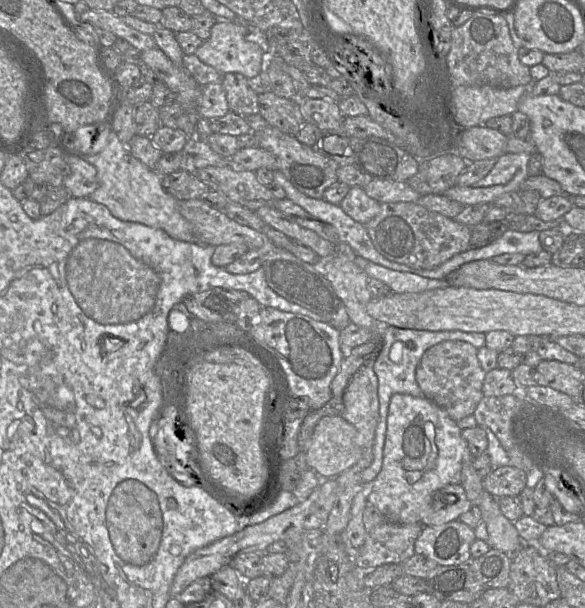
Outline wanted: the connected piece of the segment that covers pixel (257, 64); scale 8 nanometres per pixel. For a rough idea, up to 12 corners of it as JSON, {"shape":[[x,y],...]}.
{"shape":[[233,21],[214,24],[195,54],[221,74],[265,70],[263,43]]}

